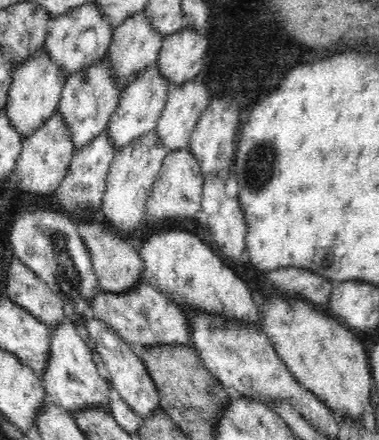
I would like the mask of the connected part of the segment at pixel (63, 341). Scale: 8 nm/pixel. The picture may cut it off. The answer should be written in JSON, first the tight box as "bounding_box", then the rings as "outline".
{"bounding_box":[40,318,110,412],"outline":[[[67,318],[63,320],[59,327],[51,329],[51,358],[49,358],[49,364],[45,368],[45,372],[40,375],[41,382],[45,386],[45,392],[47,394],[46,402],[59,406],[67,412],[75,412],[87,409],[88,407],[105,407],[110,409],[110,382],[106,378],[102,378],[97,371],[97,364],[93,360],[92,349],[87,347],[86,340],[83,340],[79,334],[77,334],[77,328],[75,328],[76,321]]]}

